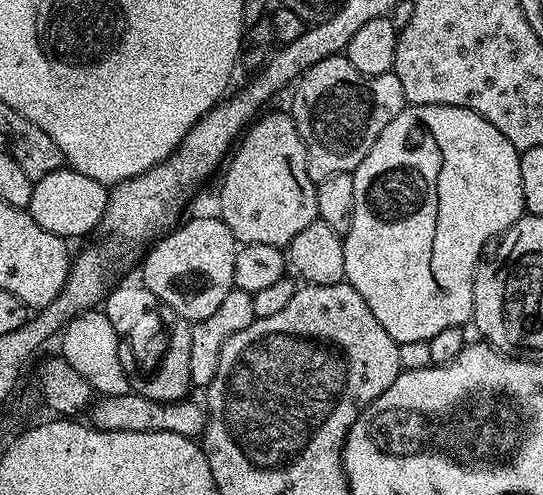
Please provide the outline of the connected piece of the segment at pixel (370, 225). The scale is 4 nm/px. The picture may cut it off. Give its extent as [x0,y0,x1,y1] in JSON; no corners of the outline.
[342,105,526,345]

